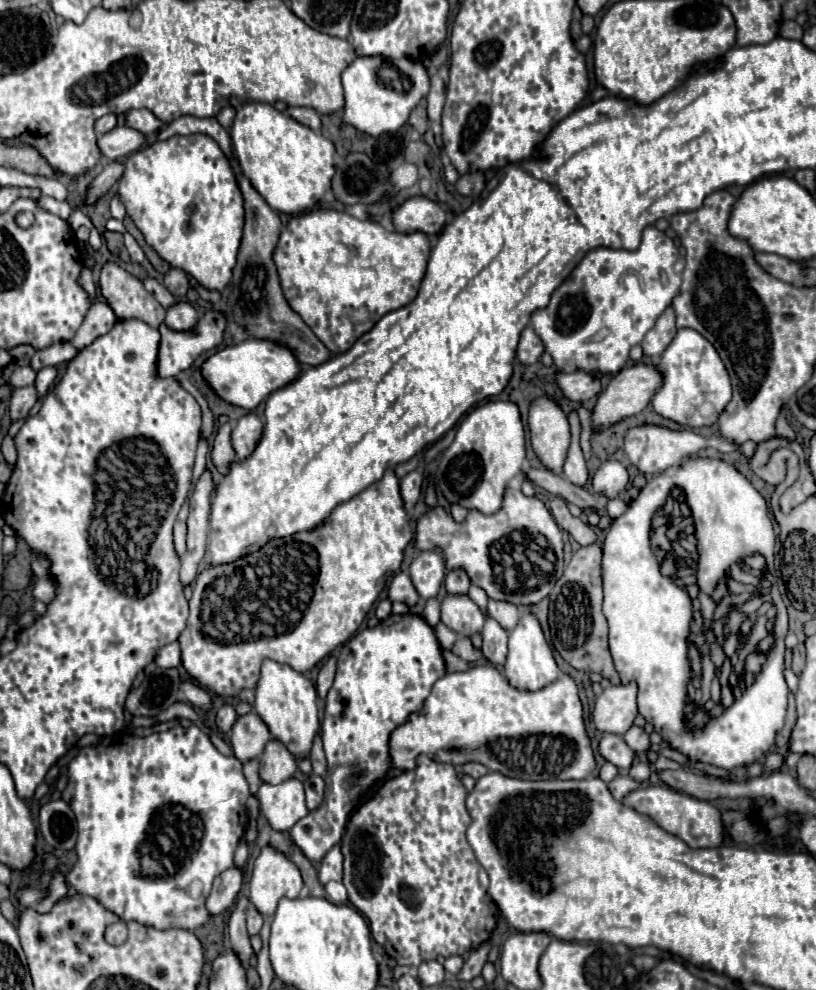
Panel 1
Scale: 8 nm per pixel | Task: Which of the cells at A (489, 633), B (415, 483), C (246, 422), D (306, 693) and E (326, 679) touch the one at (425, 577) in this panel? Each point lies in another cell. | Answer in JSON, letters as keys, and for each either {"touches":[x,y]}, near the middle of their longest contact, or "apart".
{"A":"apart","B":"apart","C":"apart","D":"apart","E":"apart"}

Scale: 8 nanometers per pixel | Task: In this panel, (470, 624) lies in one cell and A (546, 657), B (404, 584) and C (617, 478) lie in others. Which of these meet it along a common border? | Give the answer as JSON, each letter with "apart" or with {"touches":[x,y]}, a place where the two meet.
{"A":"apart","B":"apart","C":"apart"}

